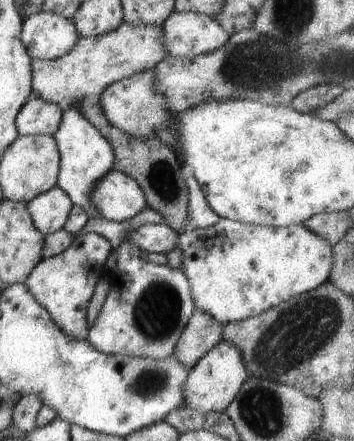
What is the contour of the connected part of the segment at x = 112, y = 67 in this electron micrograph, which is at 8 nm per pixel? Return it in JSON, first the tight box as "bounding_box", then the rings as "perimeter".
{"bounding_box":[32,23,166,104],"perimeter":[[[122,23],[118,30],[98,38],[81,38],[68,54],[57,60],[32,59],[32,95],[59,104],[67,100],[99,102],[104,88],[120,78],[150,70],[166,57],[162,25],[132,26]]]}

